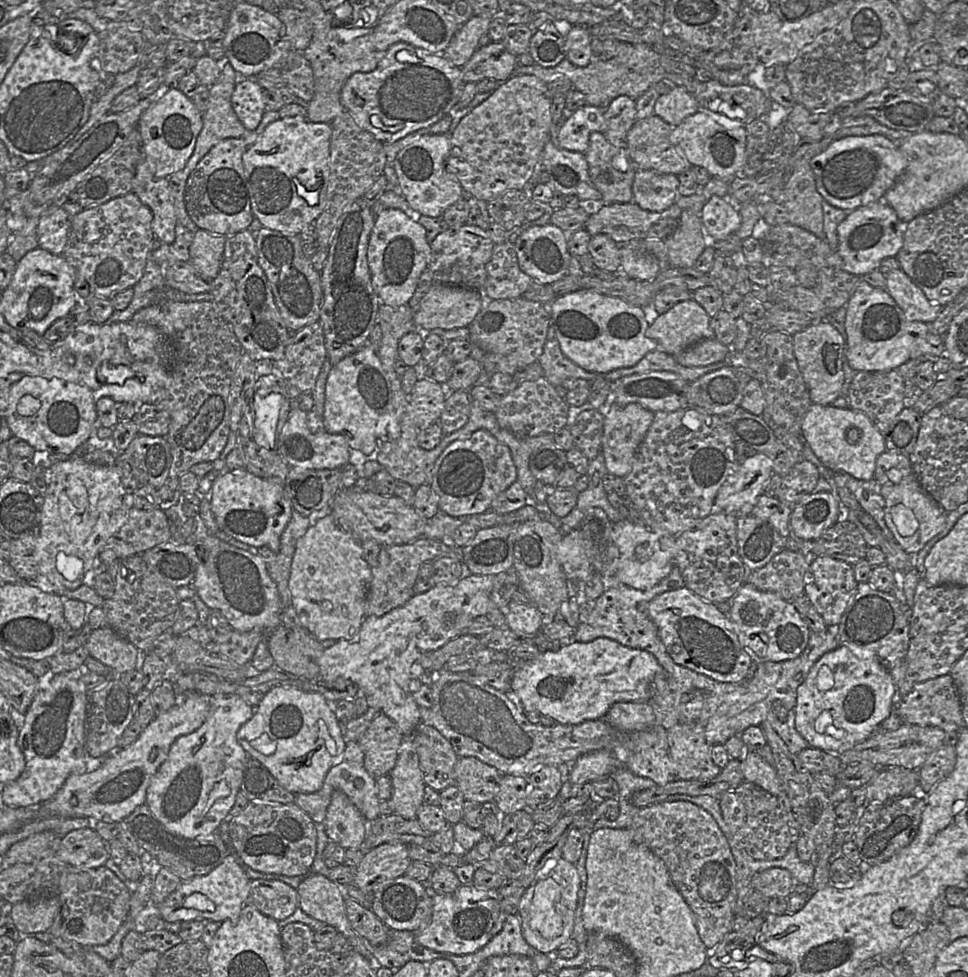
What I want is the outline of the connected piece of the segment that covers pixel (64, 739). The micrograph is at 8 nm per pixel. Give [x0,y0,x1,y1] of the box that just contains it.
[2,671,88,807]

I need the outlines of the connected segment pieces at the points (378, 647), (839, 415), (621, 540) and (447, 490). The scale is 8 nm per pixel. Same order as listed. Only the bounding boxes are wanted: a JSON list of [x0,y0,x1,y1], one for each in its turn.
[[319,568,518,739],[802,403,886,480],[611,518,677,590],[430,429,517,517]]

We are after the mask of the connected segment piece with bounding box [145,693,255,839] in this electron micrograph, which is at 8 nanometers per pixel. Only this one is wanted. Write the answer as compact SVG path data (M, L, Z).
M214 694L210 697L210 710L204 723L171 745L167 759L152 777L145 801L169 833L186 839L208 837L228 818L248 759L237 741L237 732L254 711L255 707L238 695Z

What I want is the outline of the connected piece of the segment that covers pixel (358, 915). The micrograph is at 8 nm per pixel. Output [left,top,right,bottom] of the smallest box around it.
[344,899,390,946]

